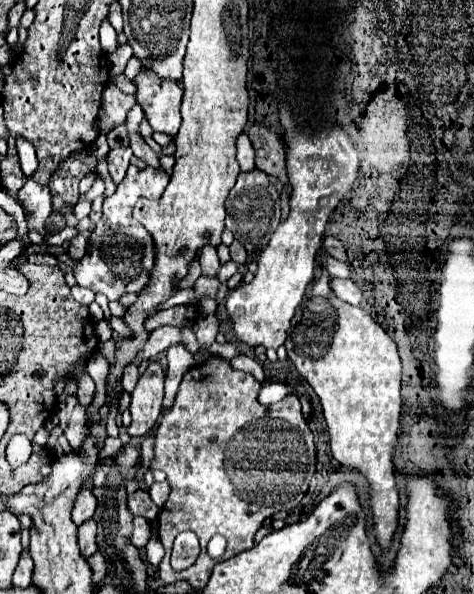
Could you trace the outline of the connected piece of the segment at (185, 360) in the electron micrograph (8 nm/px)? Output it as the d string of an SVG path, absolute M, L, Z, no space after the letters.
M174 345L166 351L168 355L168 375L166 375L166 395L164 395L164 409L170 409L174 397L176 397L176 391L178 391L178 385L182 381L182 375L194 365L194 357L192 353L188 353L182 345Z

